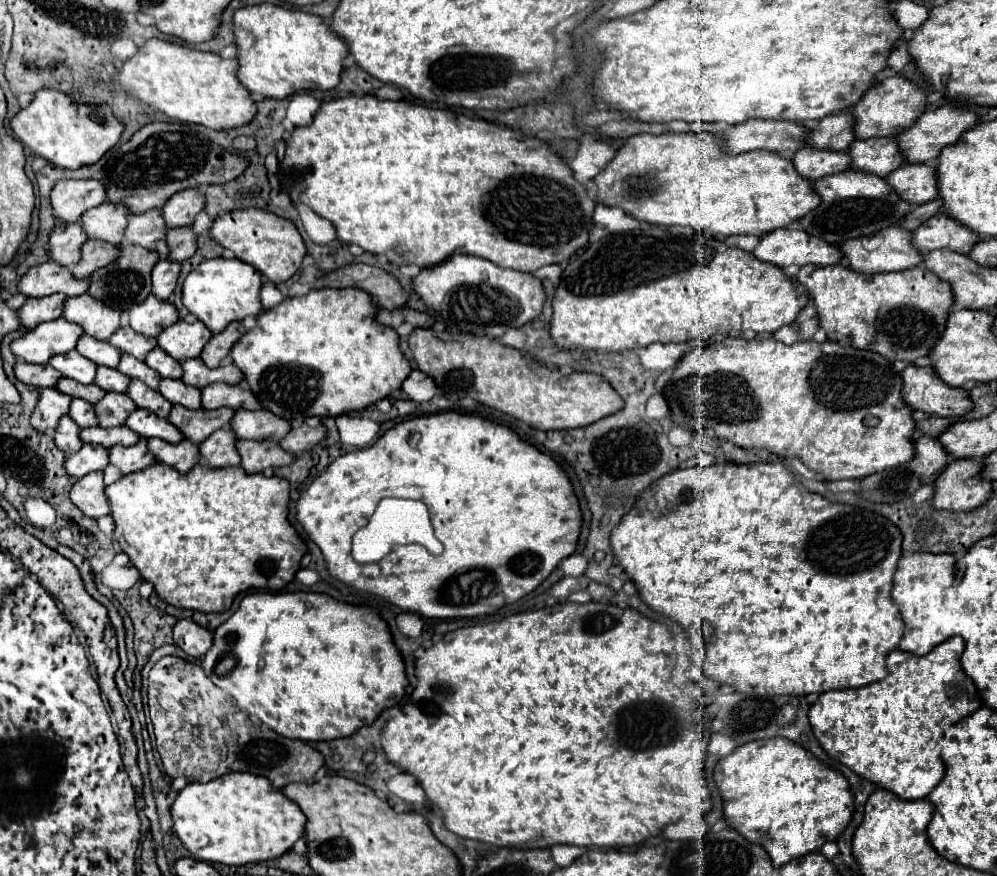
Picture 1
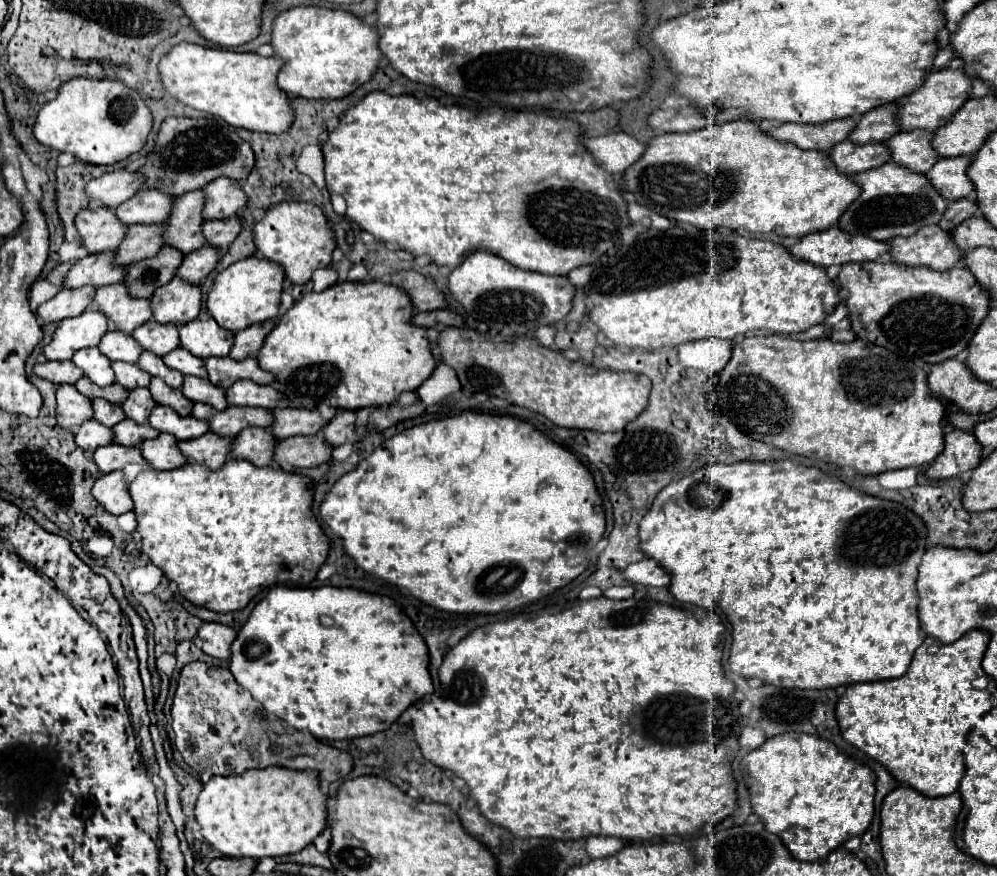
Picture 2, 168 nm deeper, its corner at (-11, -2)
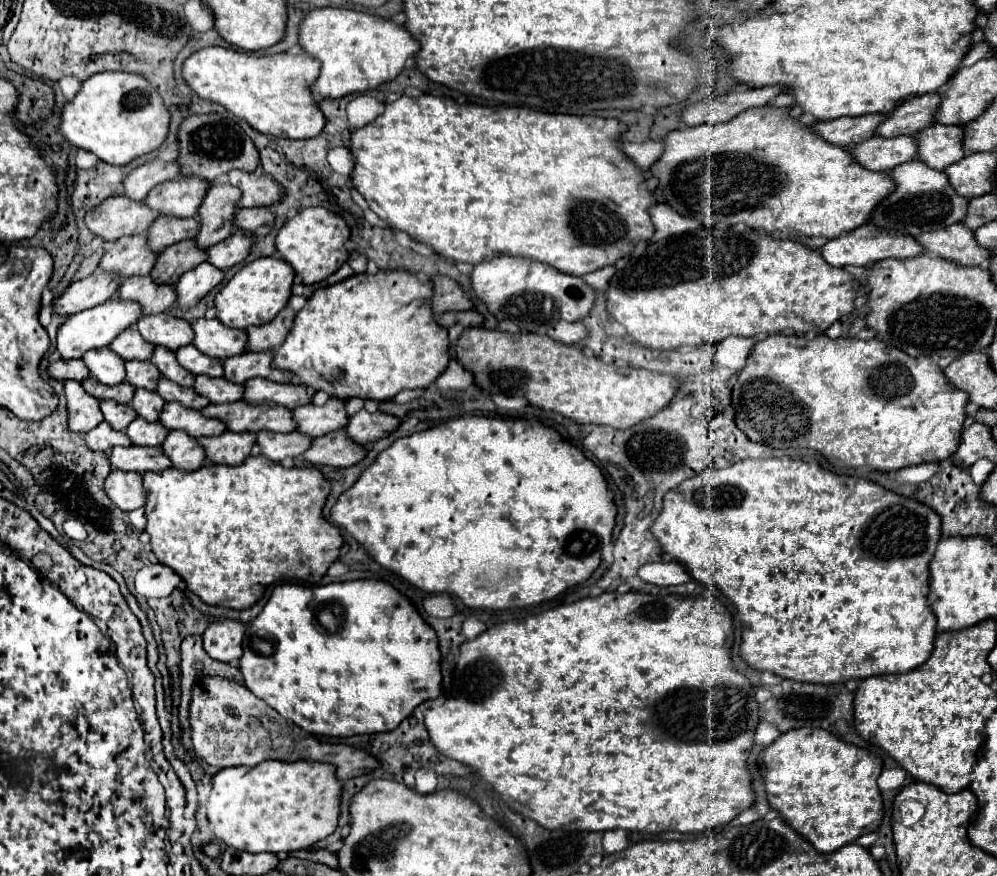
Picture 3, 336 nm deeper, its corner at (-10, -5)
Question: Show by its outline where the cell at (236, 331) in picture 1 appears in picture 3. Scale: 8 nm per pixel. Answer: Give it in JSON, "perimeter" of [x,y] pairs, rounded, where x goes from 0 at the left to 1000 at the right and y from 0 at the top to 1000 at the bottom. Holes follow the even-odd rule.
{"perimeter":[[[286,350],[274,366],[260,373],[250,373],[248,401],[276,401],[290,382],[294,373],[294,364],[296,364],[296,355]]]}

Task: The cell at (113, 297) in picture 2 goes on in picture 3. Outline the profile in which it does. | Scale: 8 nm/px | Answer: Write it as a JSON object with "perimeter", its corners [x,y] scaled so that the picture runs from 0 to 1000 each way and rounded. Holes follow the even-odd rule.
{"perimeter":[[[145,314],[145,316],[125,318],[119,330],[119,339],[141,346],[143,360],[153,360],[174,350],[178,344],[178,332],[176,325],[155,323],[151,314]]]}

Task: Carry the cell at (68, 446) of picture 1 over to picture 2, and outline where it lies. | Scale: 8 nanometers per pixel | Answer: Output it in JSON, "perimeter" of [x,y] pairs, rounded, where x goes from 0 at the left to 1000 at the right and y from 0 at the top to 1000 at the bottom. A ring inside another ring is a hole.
{"perimeter":[[[86,479],[76,491],[76,507],[86,516],[94,516],[98,509],[106,509],[110,505],[112,505],[112,491],[104,489],[96,479]]]}

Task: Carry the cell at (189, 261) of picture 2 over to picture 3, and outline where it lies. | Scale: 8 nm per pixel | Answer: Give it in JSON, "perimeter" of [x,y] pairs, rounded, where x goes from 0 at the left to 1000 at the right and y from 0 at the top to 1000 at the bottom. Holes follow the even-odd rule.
{"perimeter":[[[236,261],[230,273],[208,284],[208,291],[210,291],[208,298],[212,298],[216,305],[226,309],[226,307],[246,298],[248,291],[252,289],[252,282],[254,282],[254,268],[250,268],[248,264]]]}

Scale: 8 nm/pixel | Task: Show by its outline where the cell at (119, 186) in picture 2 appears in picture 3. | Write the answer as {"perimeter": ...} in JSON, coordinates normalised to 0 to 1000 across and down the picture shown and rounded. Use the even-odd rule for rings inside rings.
{"perimeter":[[[155,182],[133,193],[127,200],[127,204],[123,207],[123,220],[135,229],[143,229],[155,211],[176,204],[180,200],[182,200],[182,188],[178,184],[165,186],[161,182]]]}

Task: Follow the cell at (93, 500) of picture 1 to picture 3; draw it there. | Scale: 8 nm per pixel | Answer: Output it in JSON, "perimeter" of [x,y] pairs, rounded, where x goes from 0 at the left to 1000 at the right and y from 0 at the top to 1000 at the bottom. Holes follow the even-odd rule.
{"perimeter":[[[111,538],[105,547],[105,561],[113,574],[123,583],[133,583],[145,576],[147,561],[143,556],[143,545],[139,540]]]}

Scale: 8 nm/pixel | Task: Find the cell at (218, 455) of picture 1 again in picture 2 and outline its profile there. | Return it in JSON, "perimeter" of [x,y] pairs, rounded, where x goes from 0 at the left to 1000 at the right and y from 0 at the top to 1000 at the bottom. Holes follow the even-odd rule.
{"perimeter":[[[247,489],[235,500],[231,509],[231,523],[249,525],[255,532],[271,532],[275,505],[277,502],[267,495],[267,489]]]}

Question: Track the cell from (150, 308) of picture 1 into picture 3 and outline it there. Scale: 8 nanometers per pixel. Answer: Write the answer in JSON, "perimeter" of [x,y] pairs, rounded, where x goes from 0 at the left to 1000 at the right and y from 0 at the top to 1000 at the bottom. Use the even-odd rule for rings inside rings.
{"perimeter":[[[202,300],[196,307],[188,309],[178,323],[178,350],[192,353],[198,348],[214,328],[218,328],[224,321],[226,312],[212,300]]]}

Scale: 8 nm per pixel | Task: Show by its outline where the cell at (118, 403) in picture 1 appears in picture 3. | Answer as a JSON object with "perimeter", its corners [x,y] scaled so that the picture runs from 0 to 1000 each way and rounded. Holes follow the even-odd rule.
{"perimeter":[[[137,444],[131,465],[139,471],[139,476],[147,478],[147,481],[159,481],[159,471],[165,462],[165,455],[159,453],[155,446],[147,446],[147,444]]]}

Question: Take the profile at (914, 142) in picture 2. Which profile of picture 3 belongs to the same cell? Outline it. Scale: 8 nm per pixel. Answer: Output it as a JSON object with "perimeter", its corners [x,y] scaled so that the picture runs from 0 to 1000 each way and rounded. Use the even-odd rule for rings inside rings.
{"perimeter":[[[938,140],[918,154],[922,163],[922,182],[936,193],[948,193],[968,179],[966,145]]]}

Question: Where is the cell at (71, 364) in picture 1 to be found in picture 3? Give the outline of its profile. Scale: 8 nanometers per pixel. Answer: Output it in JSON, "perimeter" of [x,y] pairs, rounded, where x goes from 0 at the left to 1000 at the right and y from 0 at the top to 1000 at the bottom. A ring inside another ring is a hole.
{"perimeter":[[[109,396],[87,401],[83,405],[83,412],[89,419],[91,428],[103,439],[119,439],[125,435],[125,412]]]}

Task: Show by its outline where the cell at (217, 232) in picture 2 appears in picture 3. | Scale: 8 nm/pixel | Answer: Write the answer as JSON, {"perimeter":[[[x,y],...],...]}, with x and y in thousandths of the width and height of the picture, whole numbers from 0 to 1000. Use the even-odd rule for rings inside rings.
{"perimeter":[[[256,236],[256,239],[240,239],[236,252],[236,259],[256,266],[260,273],[266,271],[274,257],[276,257],[276,243],[270,236]]]}

